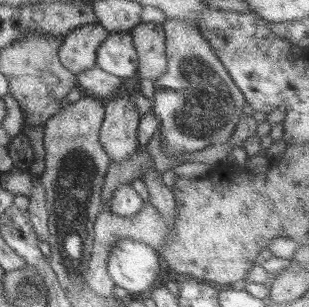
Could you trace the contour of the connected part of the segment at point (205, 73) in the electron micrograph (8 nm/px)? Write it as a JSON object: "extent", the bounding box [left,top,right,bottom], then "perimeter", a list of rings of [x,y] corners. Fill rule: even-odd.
{"extent":[154,18,246,161],"perimeter":[[[174,18],[166,19],[161,26],[166,34],[168,70],[154,80],[154,115],[159,117],[166,144],[174,153],[172,158],[180,161],[183,153],[227,142],[243,114],[246,98],[231,80],[216,51],[203,38],[203,22]]]}

